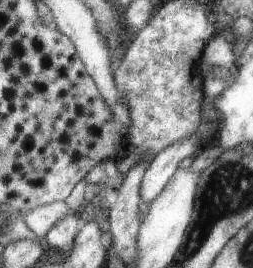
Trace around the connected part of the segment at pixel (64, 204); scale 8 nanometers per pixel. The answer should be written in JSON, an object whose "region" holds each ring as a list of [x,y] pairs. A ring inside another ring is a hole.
{"region":[[[57,201],[24,213],[27,224],[44,239],[59,221],[70,214],[77,215],[79,211],[72,209],[67,201]]]}

